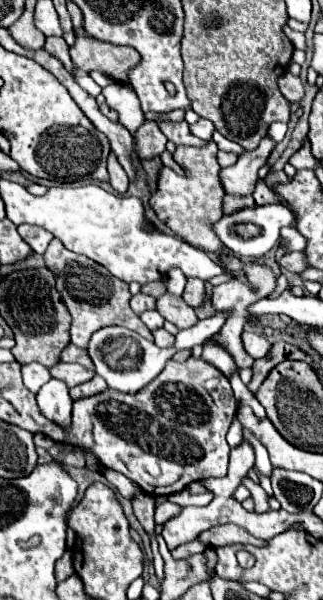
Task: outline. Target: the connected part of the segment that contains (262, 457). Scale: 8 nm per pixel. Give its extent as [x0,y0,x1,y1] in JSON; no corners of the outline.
[244,429,274,477]

